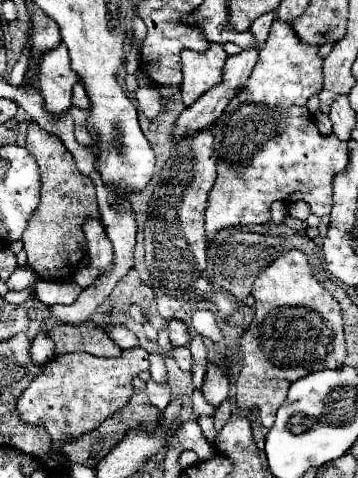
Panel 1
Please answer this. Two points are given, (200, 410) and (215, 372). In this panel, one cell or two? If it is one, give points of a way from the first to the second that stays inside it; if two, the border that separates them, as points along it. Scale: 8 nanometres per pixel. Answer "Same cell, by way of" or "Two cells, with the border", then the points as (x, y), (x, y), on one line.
Two cells, with the border (201, 390), (203, 396), (205, 397), (205, 400), (207, 400), (207, 402), (209, 402), (209, 404), (212, 404), (214, 407), (217, 407)

